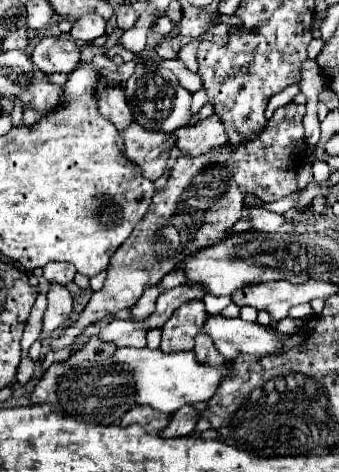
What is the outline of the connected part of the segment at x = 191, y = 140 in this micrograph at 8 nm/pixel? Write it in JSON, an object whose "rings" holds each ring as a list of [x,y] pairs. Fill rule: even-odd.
{"rings":[[[217,116],[199,120],[193,126],[177,128],[173,134],[177,136],[175,146],[183,156],[201,156],[201,152],[209,152],[209,148],[225,144],[225,128]]]}

